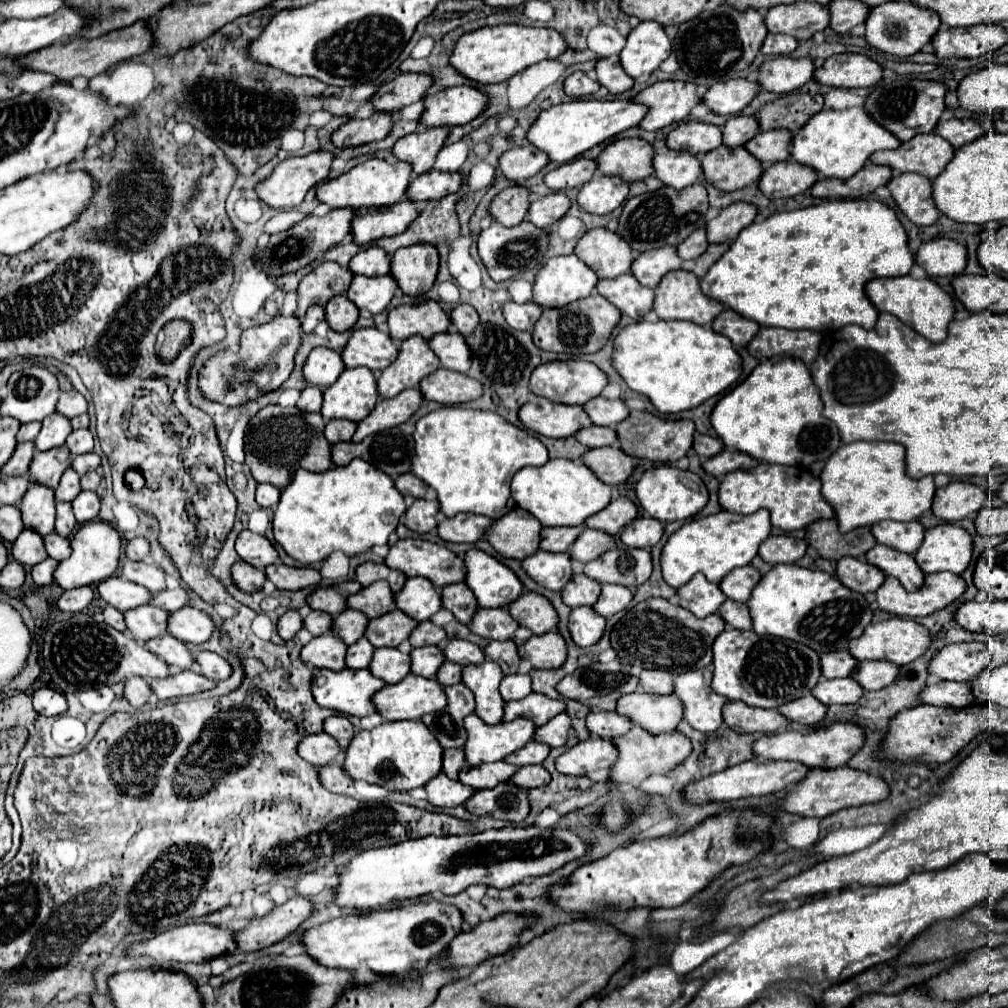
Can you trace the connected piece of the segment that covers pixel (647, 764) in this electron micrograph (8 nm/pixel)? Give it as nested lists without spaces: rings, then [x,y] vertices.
[[[633,725],[631,731],[619,739],[613,741],[617,751],[619,751],[619,759],[615,761],[613,769],[611,769],[611,781],[609,785],[615,783],[631,783],[633,787],[639,787],[643,779],[647,779],[653,773],[667,773],[673,767],[677,767],[687,755],[691,755],[691,741],[679,733],[661,733],[661,735],[653,735],[649,731],[645,731],[639,725]]]

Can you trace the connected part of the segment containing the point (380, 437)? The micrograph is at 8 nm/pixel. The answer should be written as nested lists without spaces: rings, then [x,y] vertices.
[[[399,427],[369,435],[361,443],[335,443],[331,447],[331,457],[335,465],[347,465],[355,457],[365,457],[367,463],[379,467],[393,479],[411,471],[411,459],[415,455],[415,441],[405,435]]]

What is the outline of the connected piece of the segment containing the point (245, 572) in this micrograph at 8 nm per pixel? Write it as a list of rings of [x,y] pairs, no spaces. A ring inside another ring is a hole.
[[[237,561],[237,563],[233,565],[231,573],[233,573],[235,585],[237,585],[239,589],[243,589],[245,593],[255,593],[255,591],[259,591],[259,589],[263,587],[265,579],[267,579],[263,569],[257,569],[257,567],[253,567],[253,565],[245,563],[245,561]]]

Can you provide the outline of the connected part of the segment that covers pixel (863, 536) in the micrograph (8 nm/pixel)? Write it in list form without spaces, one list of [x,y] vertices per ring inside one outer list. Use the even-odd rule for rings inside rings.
[[[819,519],[807,527],[809,545],[825,559],[839,561],[841,557],[865,557],[865,553],[877,545],[869,527],[857,527],[849,533],[839,531],[835,519]]]

